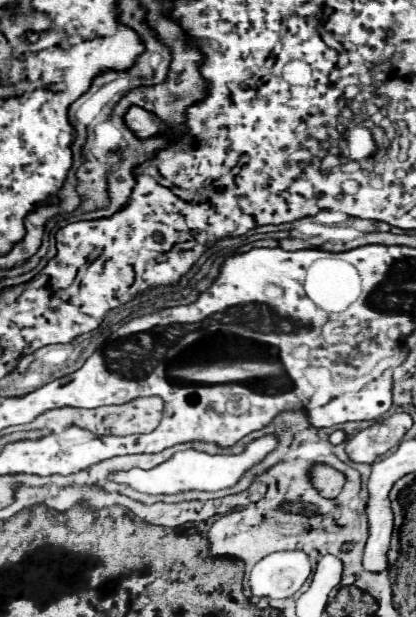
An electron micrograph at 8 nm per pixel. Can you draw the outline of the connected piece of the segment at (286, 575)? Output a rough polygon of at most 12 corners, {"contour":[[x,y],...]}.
{"contour":[[303,551],[263,557],[255,597],[293,597],[311,575]]}

